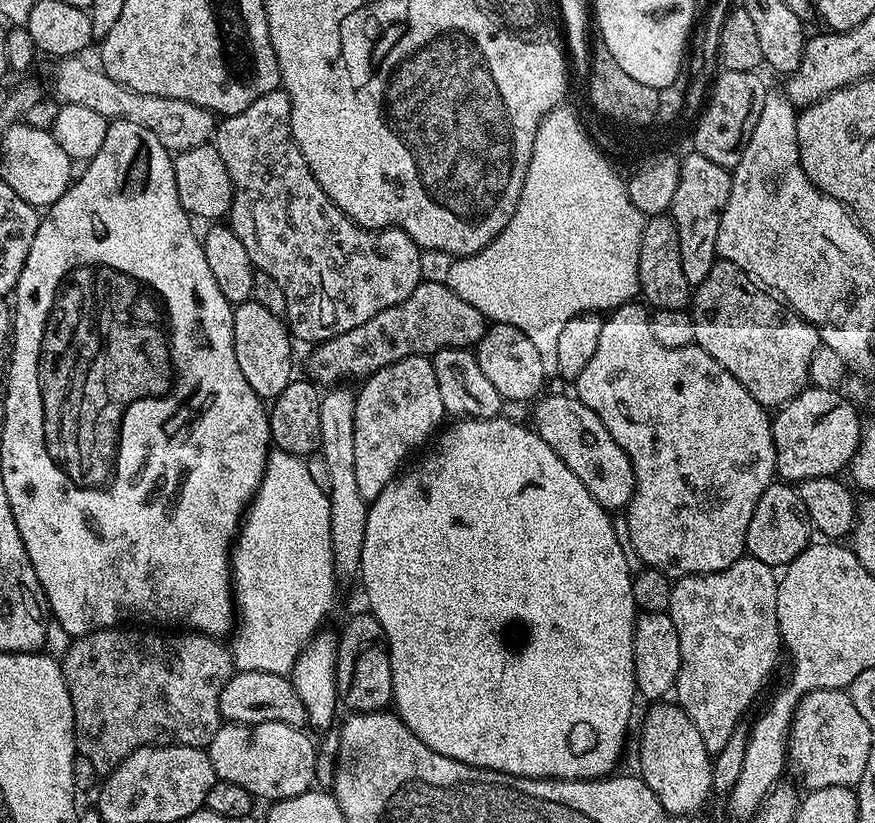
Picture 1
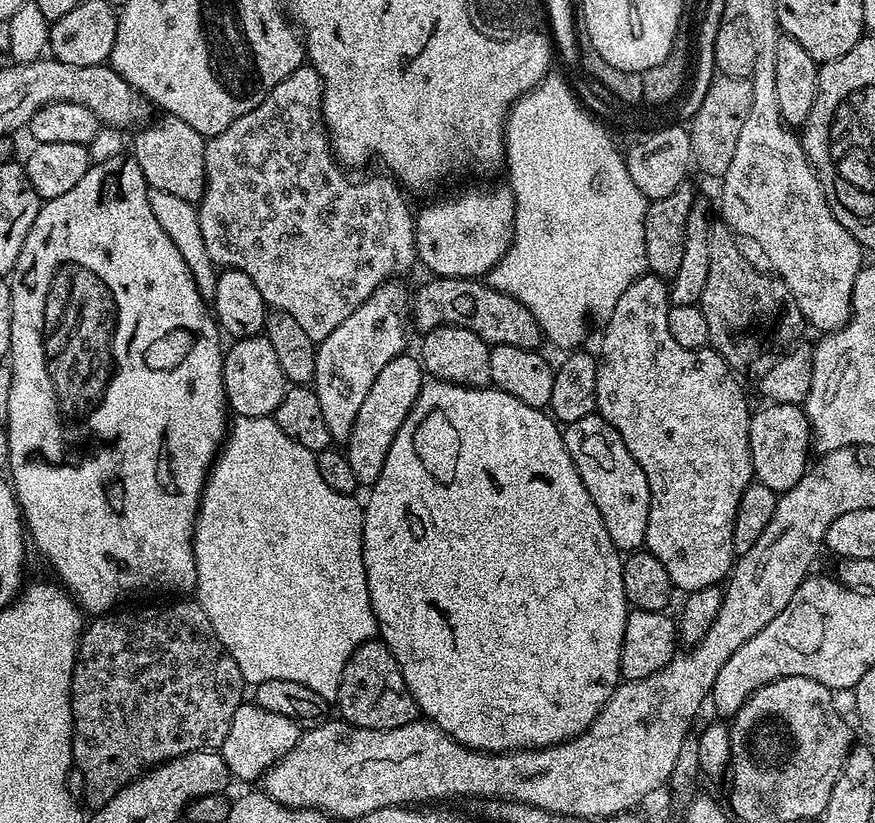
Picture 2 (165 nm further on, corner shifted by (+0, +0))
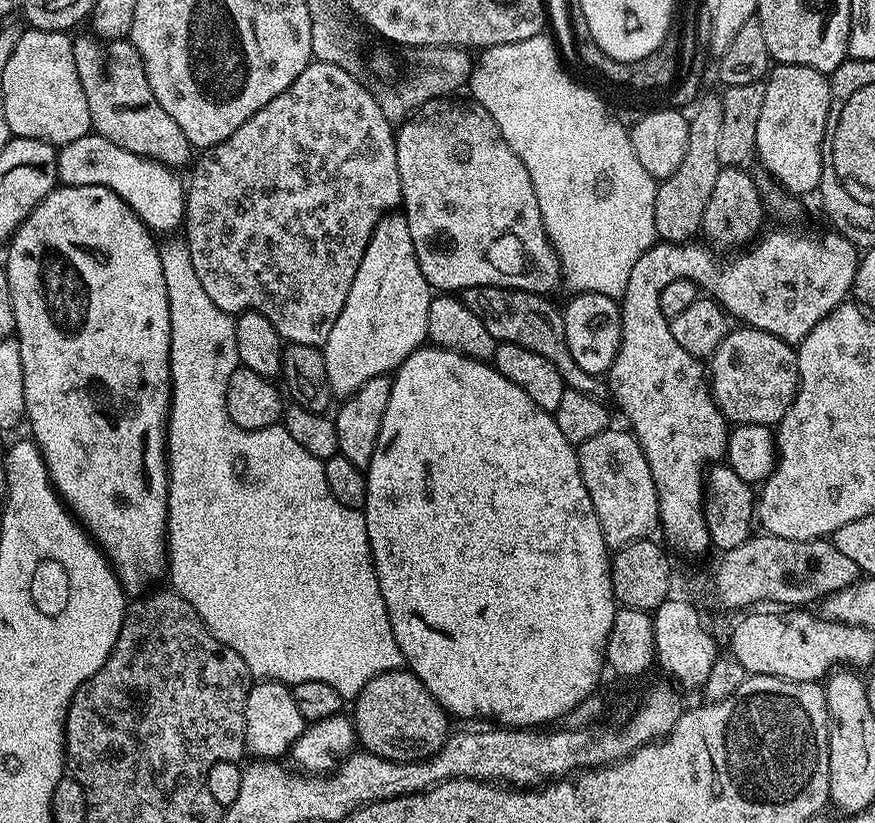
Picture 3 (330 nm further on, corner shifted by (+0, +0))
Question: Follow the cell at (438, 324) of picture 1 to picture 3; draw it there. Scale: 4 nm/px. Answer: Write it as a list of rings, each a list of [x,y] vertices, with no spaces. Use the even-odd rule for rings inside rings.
[[[486,287],[466,288],[462,293],[462,299],[466,307],[474,310],[474,314],[482,318],[482,322],[486,322],[486,330],[490,330],[496,341],[502,344],[526,346],[526,350],[542,354],[542,358],[546,358],[556,367],[559,379],[569,388],[597,398],[605,395],[605,381],[601,377],[586,374],[586,370],[582,370],[582,366],[574,362],[574,354],[570,354],[570,346],[566,346],[564,313],[548,301],[551,299],[547,295],[523,292],[517,288]]]

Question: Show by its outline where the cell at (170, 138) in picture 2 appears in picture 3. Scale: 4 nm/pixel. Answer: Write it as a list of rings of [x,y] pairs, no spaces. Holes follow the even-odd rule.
[[[77,35],[73,39],[72,49],[74,62],[78,66],[78,78],[82,82],[82,90],[86,90],[86,103],[90,105],[92,132],[114,142],[114,146],[122,146],[148,160],[156,160],[167,168],[180,170],[188,159],[189,161],[193,159],[194,149],[186,138],[186,134],[182,134],[182,126],[178,126],[178,122],[174,122],[174,118],[170,118],[170,114],[162,110],[158,98],[154,98],[154,90],[150,90],[144,63],[131,39],[103,41],[95,35],[87,35],[80,37]]]

